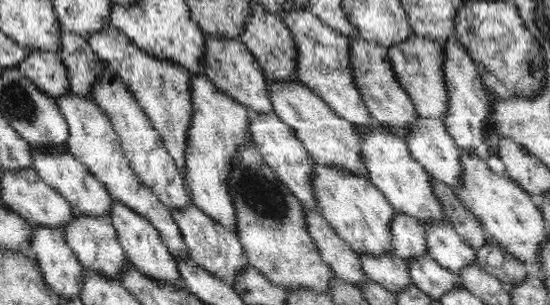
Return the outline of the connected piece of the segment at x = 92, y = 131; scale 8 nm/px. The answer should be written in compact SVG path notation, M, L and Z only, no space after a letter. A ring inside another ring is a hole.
M73 92L57 96L55 100L69 126L69 140L67 140L69 152L88 167L88 172L105 186L114 201L120 202L151 222L161 233L161 238L169 247L171 254L187 260L189 258L187 243L183 239L183 233L177 221L173 219L168 206L165 206L159 197L146 188L135 175L133 167L123 152L119 135L113 129L111 120L103 113L103 110L91 99L77 96Z

